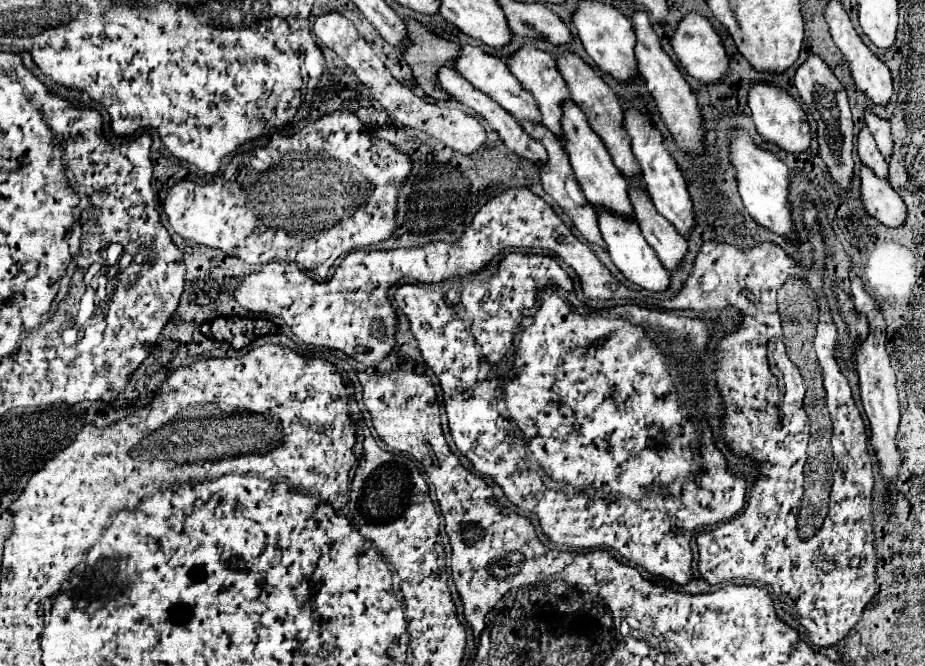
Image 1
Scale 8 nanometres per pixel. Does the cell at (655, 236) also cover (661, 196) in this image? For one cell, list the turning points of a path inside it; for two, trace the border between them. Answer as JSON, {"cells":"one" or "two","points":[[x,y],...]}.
{"cells":"two","points":[[644,188],[656,210],[673,224],[678,234],[687,239]]}

